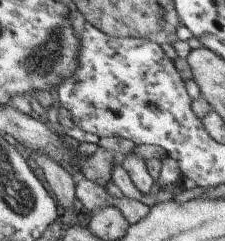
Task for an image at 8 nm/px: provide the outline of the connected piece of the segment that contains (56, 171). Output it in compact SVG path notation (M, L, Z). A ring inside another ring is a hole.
M36 151L31 154L31 157L44 172L54 197L60 202L60 207L64 209L73 208L72 202L75 199L76 179L59 162L56 162L54 158L47 154Z

